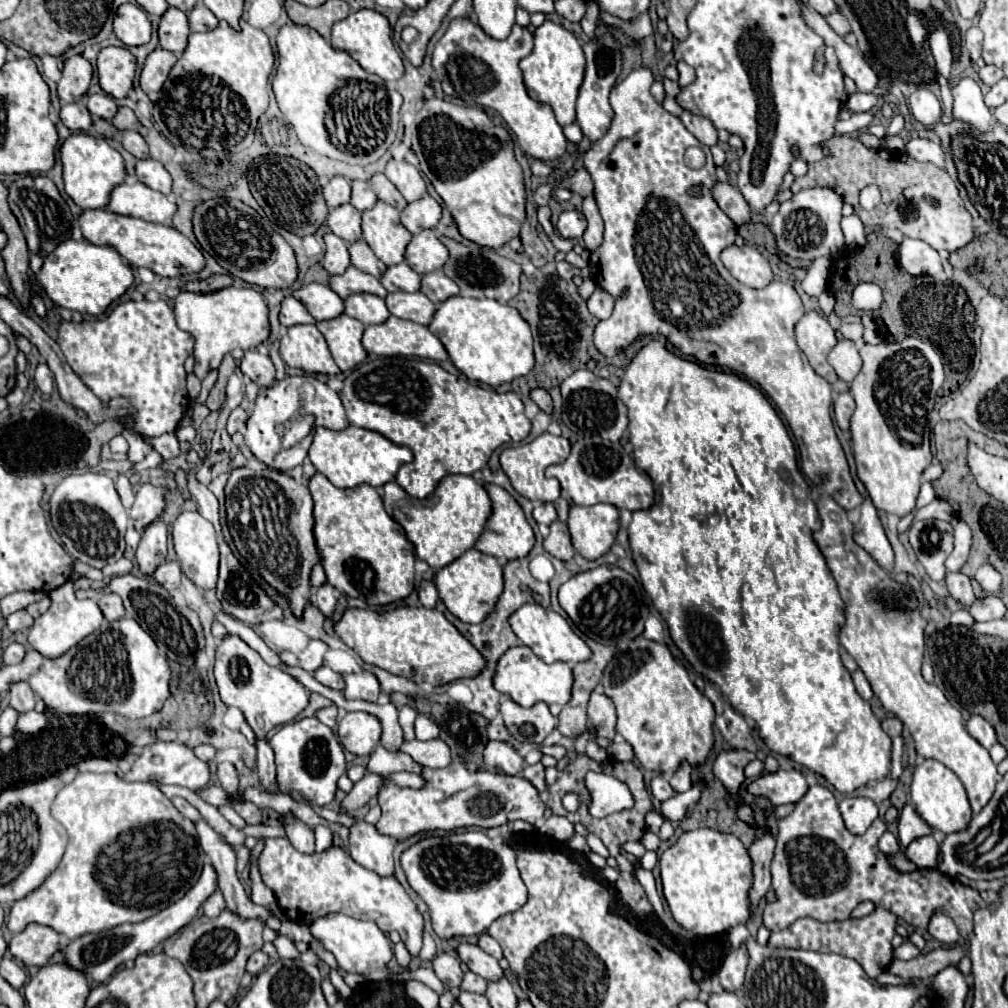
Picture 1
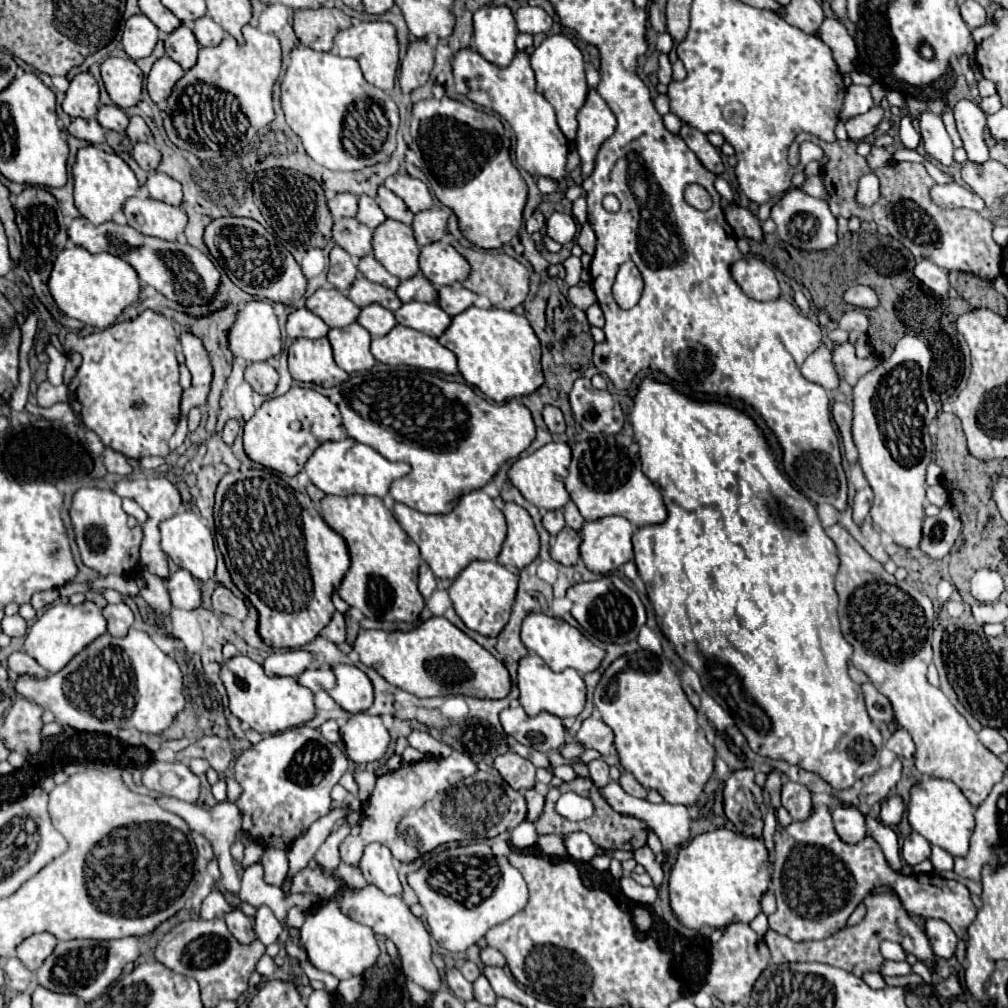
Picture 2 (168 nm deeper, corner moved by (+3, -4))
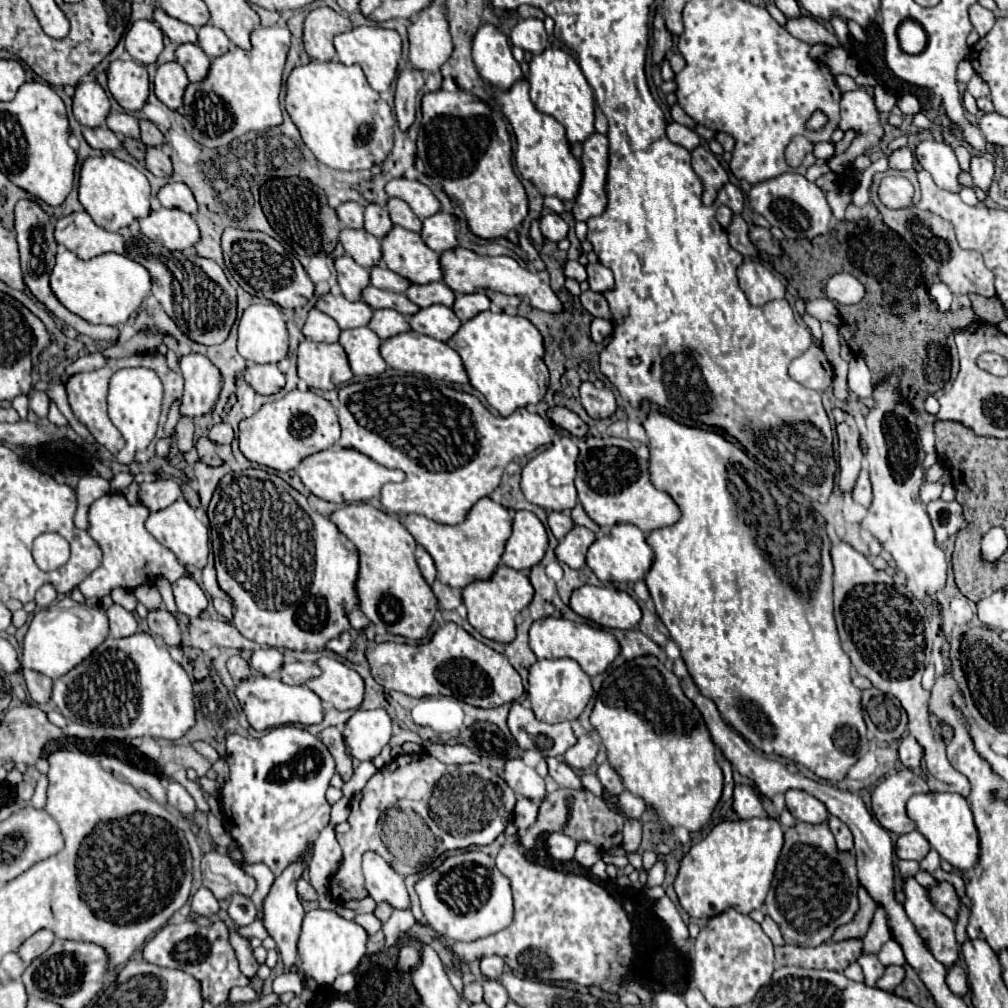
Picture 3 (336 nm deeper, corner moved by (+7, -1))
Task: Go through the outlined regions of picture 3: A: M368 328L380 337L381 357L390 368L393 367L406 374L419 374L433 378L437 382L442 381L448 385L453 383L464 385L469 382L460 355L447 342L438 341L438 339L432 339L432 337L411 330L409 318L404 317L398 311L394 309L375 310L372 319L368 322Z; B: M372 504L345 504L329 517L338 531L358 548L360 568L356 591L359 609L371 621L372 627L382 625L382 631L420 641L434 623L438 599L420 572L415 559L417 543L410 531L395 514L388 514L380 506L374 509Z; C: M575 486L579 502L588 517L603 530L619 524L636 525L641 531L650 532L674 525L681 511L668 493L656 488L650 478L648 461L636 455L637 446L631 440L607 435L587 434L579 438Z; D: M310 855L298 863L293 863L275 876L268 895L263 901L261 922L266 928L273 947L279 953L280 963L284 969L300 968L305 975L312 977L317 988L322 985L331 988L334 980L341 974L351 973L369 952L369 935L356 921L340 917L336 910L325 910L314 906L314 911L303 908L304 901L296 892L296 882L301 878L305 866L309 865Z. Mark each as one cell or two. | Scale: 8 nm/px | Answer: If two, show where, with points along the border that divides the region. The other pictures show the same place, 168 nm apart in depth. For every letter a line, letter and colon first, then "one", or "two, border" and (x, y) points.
A: two, border (411, 330), (390, 336), (382, 342)
B: one
C: one
D: two, border (307, 910), (302, 917), (296, 943), (298, 966)

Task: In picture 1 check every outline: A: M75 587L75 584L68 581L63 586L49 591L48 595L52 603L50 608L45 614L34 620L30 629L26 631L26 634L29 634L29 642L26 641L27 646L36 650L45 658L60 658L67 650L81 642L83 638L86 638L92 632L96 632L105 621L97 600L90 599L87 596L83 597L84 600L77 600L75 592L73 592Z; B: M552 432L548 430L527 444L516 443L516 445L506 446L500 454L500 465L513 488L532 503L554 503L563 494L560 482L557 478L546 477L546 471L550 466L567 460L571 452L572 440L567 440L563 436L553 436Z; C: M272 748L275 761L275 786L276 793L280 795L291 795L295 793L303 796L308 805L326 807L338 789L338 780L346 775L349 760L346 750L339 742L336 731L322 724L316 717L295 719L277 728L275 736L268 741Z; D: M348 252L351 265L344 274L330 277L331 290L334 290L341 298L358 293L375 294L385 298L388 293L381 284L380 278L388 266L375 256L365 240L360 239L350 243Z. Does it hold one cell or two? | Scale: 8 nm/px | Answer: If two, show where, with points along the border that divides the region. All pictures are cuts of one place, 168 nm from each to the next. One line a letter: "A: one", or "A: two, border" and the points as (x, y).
A: one
B: one
C: one
D: two, border (351, 265), (365, 271), (379, 279)

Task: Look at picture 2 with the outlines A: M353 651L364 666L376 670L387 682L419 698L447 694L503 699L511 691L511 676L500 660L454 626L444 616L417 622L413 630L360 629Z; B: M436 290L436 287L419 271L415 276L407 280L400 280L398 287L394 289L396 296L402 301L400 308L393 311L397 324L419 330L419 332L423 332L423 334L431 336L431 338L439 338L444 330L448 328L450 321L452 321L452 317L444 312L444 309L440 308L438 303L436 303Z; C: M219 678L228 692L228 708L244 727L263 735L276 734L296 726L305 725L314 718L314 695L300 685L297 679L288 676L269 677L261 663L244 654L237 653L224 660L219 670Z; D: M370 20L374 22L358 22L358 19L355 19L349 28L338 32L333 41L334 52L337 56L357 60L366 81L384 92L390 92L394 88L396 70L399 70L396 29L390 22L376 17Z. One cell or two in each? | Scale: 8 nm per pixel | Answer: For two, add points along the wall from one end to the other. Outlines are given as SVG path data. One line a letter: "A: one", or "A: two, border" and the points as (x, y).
A: one
B: two, border (434, 301), (412, 300), (402, 303)
C: one
D: one

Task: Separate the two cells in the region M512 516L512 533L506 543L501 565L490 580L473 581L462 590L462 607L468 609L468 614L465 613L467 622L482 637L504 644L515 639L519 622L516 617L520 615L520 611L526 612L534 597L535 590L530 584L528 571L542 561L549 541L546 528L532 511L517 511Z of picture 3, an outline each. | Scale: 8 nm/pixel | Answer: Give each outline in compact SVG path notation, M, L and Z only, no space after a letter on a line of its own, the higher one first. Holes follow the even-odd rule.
M517 511L512 516L512 533L506 543L501 564L516 571L528 572L544 558L549 541L547 531L532 511Z
M501 564L492 578L488 581L473 581L470 585L463 587L463 609L468 609L465 613L469 622L482 637L491 639L497 643L510 643L516 637L516 628L520 611L526 612L529 607L535 590L530 584L528 572L516 571Z

